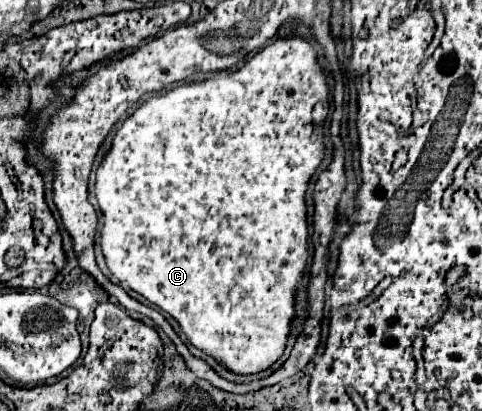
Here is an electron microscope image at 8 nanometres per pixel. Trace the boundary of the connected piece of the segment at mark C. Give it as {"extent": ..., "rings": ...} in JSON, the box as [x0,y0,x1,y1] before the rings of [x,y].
{"extent":[96,35,328,375],"rings":[[[290,35],[258,51],[238,71],[232,73],[220,71],[204,81],[180,85],[164,95],[150,97],[116,131],[112,149],[108,151],[106,159],[100,163],[96,171],[96,199],[102,209],[100,235],[102,235],[102,251],[108,263],[108,278],[116,282],[115,278],[111,277],[112,273],[122,287],[134,289],[136,293],[144,295],[150,303],[156,303],[160,309],[170,313],[180,323],[182,331],[186,333],[186,337],[194,347],[216,357],[222,365],[226,365],[234,373],[250,375],[268,369],[284,351],[286,337],[290,331],[290,321],[294,317],[294,305],[292,305],[294,291],[302,277],[308,257],[304,193],[308,189],[308,179],[312,177],[324,155],[322,135],[314,131],[312,120],[323,121],[324,107],[318,101],[326,99],[328,99],[328,85],[316,63],[314,49],[296,35]]]}

